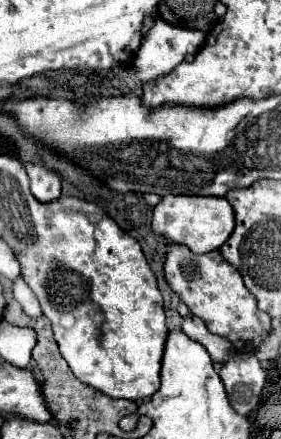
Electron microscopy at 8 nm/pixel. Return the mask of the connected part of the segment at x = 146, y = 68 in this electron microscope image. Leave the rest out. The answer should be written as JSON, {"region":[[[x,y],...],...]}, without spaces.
{"region":[[[156,19],[156,23],[152,25],[152,29],[148,33],[144,33],[144,39],[140,43],[138,53],[134,55],[134,69],[140,77],[140,81],[154,81],[166,73],[170,73],[176,65],[180,65],[184,61],[186,55],[196,53],[200,49],[200,45],[204,43],[204,33],[202,31],[194,31],[194,29],[184,29],[184,27],[176,27],[166,23],[164,19]]]}

